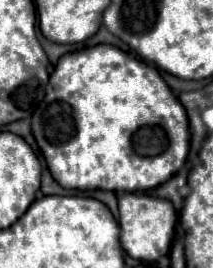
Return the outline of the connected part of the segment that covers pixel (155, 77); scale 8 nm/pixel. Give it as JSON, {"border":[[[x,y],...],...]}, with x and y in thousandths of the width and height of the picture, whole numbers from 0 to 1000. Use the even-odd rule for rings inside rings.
{"border":[[[446,168],[446,175],[399,175],[380,190],[315,198],[277,220],[258,243],[258,265],[239,272],[230,295],[239,328],[216,328],[211,369],[239,384],[239,429],[164,437],[155,444],[155,504],[183,556],[202,563],[202,586],[221,601],[221,623],[249,653],[249,668],[305,698],[305,705],[493,705],[493,713],[690,713],[718,705],[756,683],[775,683],[793,660],[812,660],[869,608],[887,567],[887,451],[859,392],[840,392],[831,362],[803,347],[746,265],[709,243],[690,243],[662,220],[634,220],[624,205],[568,190],[540,168]]]}

